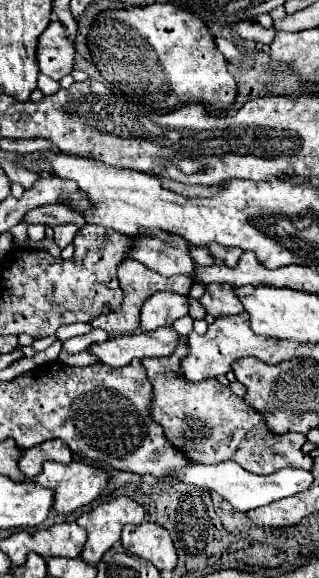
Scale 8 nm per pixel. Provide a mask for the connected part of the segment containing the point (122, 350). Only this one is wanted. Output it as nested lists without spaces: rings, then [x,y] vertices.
[[[160,327],[152,333],[116,335],[104,343],[94,343],[88,351],[104,365],[124,367],[132,359],[144,357],[168,357],[176,347],[180,335],[174,327]]]

